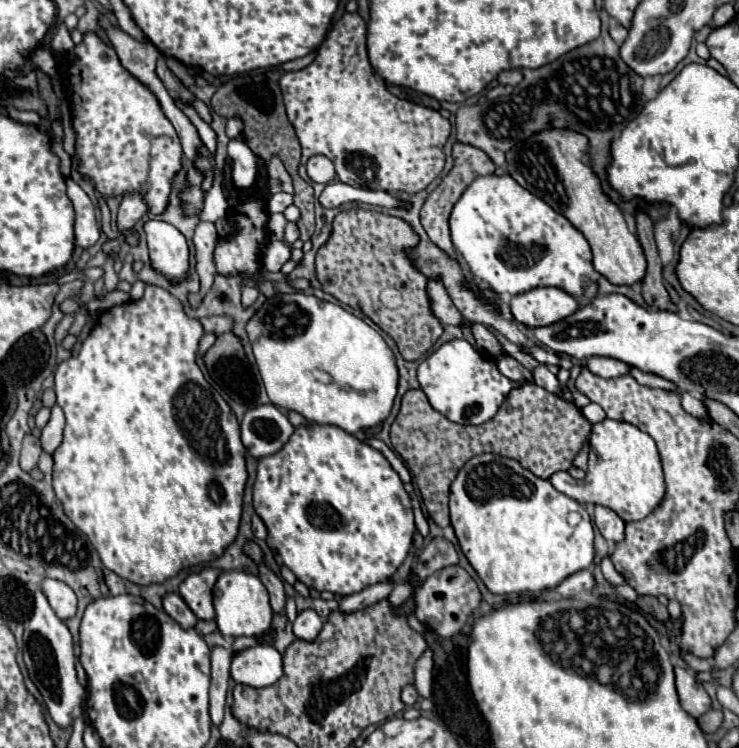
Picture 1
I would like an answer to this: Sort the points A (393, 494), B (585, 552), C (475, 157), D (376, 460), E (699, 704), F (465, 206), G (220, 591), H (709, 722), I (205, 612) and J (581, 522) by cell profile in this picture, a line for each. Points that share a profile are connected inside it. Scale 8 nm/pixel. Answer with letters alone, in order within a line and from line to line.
A D
B J
C
E
F
G
H
I

